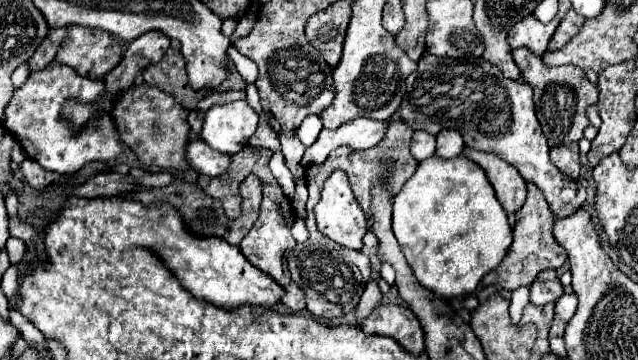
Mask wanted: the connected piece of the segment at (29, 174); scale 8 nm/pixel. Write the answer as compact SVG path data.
M30 158L21 163L20 170L23 173L23 177L27 179L28 184L36 190L65 178L65 176L56 172L44 170L35 160Z

